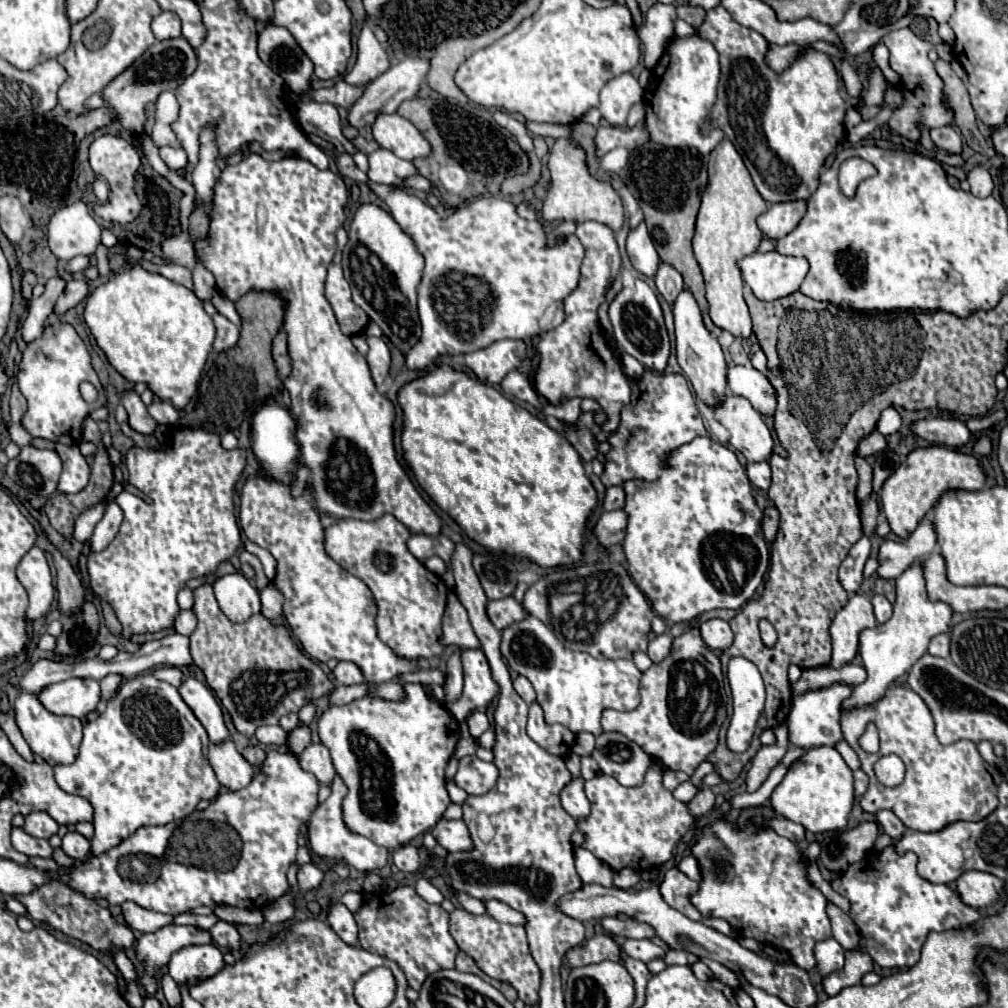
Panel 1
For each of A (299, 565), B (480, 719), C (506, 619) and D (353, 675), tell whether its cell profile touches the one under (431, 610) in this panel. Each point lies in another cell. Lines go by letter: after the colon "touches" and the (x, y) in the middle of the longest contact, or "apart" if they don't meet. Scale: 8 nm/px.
A: touches (373, 599)
B: apart
C: apart
D: apart

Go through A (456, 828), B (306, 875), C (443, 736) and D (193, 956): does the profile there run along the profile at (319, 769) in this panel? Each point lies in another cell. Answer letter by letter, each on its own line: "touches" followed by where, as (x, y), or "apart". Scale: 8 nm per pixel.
A: apart
B: apart
C: touches (329, 755)
D: apart

